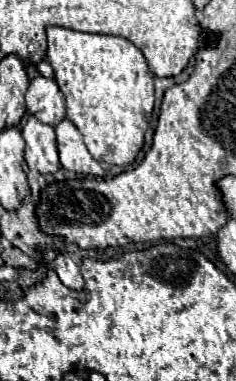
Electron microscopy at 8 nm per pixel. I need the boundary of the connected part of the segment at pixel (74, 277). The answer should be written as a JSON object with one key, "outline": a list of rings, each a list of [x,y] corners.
{"outline":[[[57,257],[55,259],[55,273],[59,275],[61,283],[71,291],[83,291],[85,281],[81,277],[79,265],[71,257]]]}

